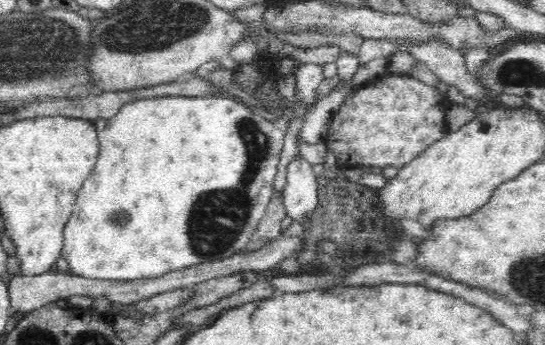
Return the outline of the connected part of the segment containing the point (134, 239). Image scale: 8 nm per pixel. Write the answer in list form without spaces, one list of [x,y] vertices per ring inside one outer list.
[[[218,93],[200,95],[200,96],[161,96],[145,99],[138,99],[132,102],[127,102],[121,109],[110,118],[103,130],[99,131],[98,138],[100,141],[101,155],[97,159],[95,164],[95,171],[93,175],[89,175],[89,179],[83,183],[83,187],[80,187],[77,191],[77,201],[75,201],[75,211],[73,211],[72,218],[69,219],[68,226],[64,231],[64,251],[62,256],[67,257],[70,262],[71,268],[76,271],[77,275],[97,279],[97,280],[110,280],[110,281],[131,281],[142,278],[157,277],[164,275],[165,273],[186,269],[188,267],[197,266],[203,263],[227,260],[233,258],[235,255],[245,248],[250,242],[257,226],[261,219],[264,218],[268,207],[274,199],[274,179],[276,175],[280,173],[281,153],[284,150],[284,141],[286,135],[286,129],[288,128],[289,116],[281,116],[280,118],[270,118],[263,113],[254,110],[251,106],[244,104],[239,99],[234,98],[232,95],[221,95]]]

